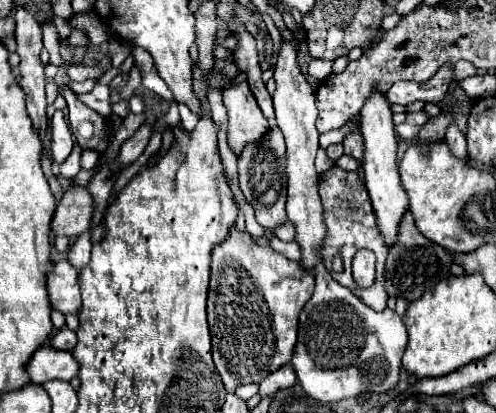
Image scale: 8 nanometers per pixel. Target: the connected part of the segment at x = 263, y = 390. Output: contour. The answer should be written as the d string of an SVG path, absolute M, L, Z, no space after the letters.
M282 365L282 369L270 373L270 377L266 377L266 381L260 381L258 385L258 393L262 397L268 397L272 393L276 393L278 389L284 389L284 387L292 387L296 383L296 377L294 377L294 367L292 365Z

